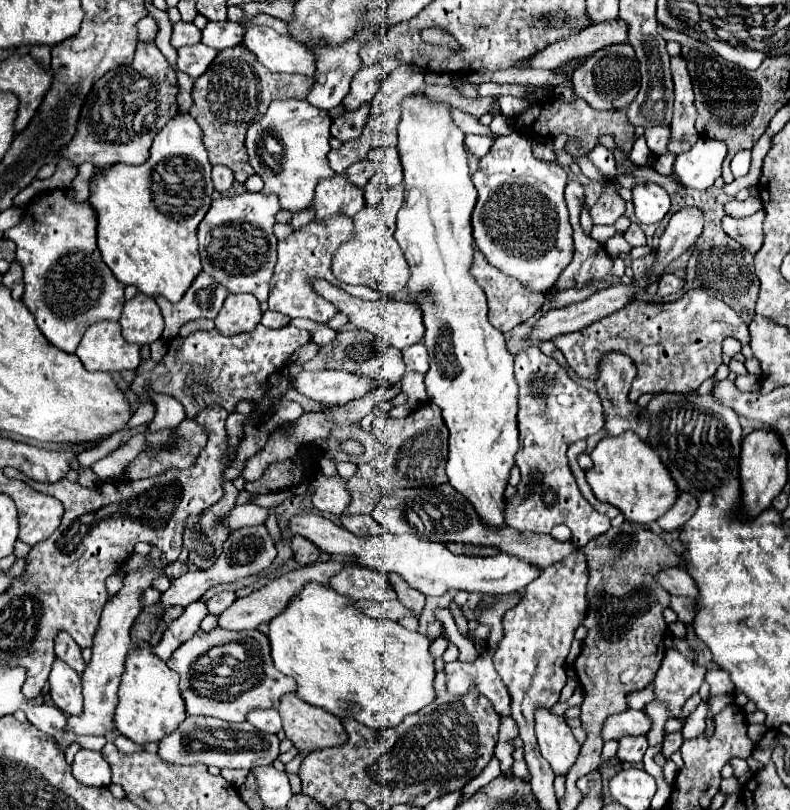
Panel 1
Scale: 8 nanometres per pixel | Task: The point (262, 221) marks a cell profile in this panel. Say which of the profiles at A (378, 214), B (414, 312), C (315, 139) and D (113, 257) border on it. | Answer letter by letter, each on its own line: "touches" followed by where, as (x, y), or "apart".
A: apart
B: apart
C: touches (275, 195)
D: touches (199, 256)

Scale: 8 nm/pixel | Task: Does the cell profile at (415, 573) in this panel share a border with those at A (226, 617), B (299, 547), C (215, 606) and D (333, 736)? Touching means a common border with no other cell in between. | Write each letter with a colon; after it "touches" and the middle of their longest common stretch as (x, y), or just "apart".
A: touches (347, 558)
B: touches (313, 543)
C: apart
D: apart

